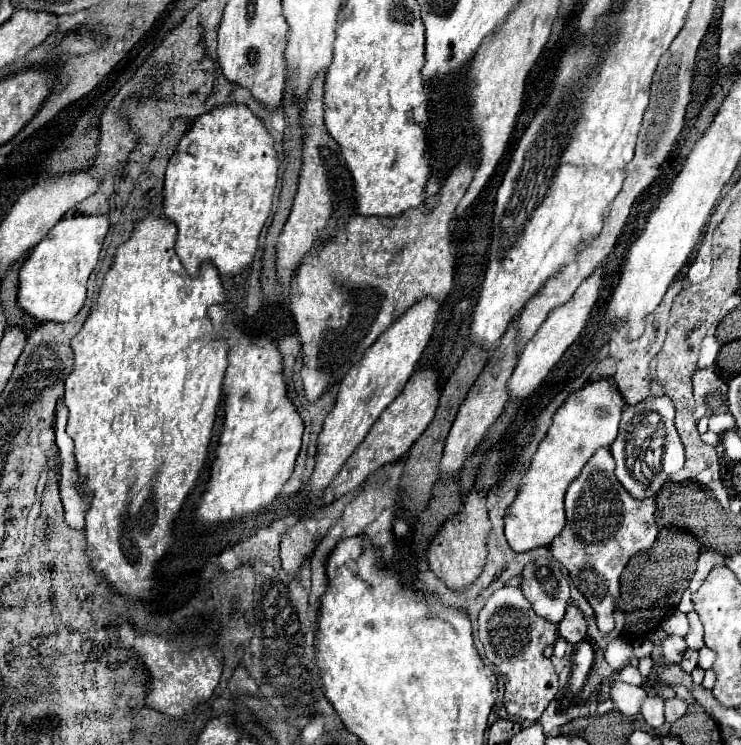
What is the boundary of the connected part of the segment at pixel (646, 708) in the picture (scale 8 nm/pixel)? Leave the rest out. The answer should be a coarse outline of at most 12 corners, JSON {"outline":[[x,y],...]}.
{"outline":[[646,697],[640,705],[644,721],[660,729],[664,725],[664,699]]}

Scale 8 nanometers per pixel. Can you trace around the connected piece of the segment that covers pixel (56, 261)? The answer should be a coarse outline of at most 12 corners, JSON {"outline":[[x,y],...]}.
{"outline":[[64,217],[20,271],[18,305],[70,321],[110,229]]}

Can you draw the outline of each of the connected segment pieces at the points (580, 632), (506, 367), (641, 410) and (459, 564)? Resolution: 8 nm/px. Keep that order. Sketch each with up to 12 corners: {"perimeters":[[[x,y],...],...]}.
{"perimeters":[[[568,605],[558,635],[572,645],[586,641],[586,617]],[[518,317],[470,387],[440,473],[460,473],[508,401]],[[668,395],[622,411],[610,451],[632,497],[684,467]],[[474,485],[428,545],[430,569],[462,591],[484,567],[490,519]]]}

